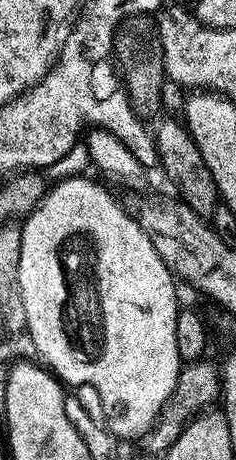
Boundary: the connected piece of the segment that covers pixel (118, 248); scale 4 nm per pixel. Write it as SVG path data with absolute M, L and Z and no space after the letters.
M72 176L69 180L60 180L34 207L27 213L28 221L22 224L22 262L18 262L18 282L22 286L22 306L26 306L27 335L32 335L32 344L39 359L65 385L85 384L98 390L102 398L102 410L106 414L108 428L121 441L142 438L152 428L157 414L166 406L166 398L178 382L182 361L178 354L178 342L174 338L174 322L178 318L181 305L176 304L176 284L174 273L168 269L166 262L152 244L152 237L144 231L143 223L136 220L103 188L103 183L95 184L84 176Z

